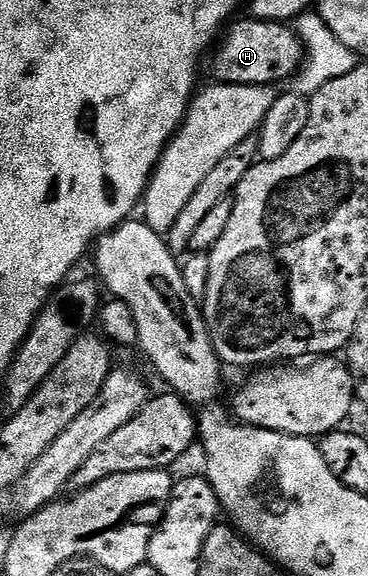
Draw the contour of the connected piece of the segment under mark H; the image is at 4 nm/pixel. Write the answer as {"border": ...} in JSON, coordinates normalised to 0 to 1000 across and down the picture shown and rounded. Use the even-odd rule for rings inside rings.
{"border":[[[641,33],[571,92],[571,137],[601,146],[674,146],[690,153],[758,149],[766,139],[788,141],[821,118],[829,102],[810,56],[780,38],[755,42],[739,35],[668,33]]]}

